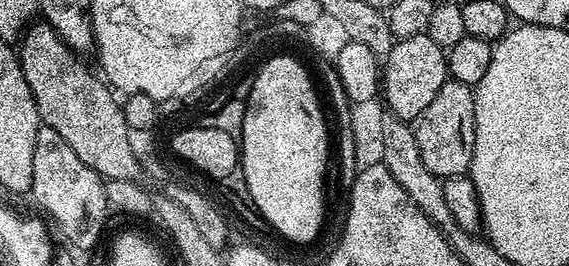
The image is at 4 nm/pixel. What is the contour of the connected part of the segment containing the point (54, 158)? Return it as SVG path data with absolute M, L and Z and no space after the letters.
M39 124L38 134L36 135L36 151L32 155L32 183L30 184L30 193L32 197L38 200L38 205L58 224L58 229L75 245L78 249L90 249L102 237L102 228L106 225L106 213L108 214L108 206L106 204L106 187L104 178L99 175L92 167L88 167L88 163L84 163L80 159L80 155L76 155L76 151L72 151L72 147L68 147L68 143L64 143L64 139L60 139L60 135L56 135L56 131L52 131L52 127Z

